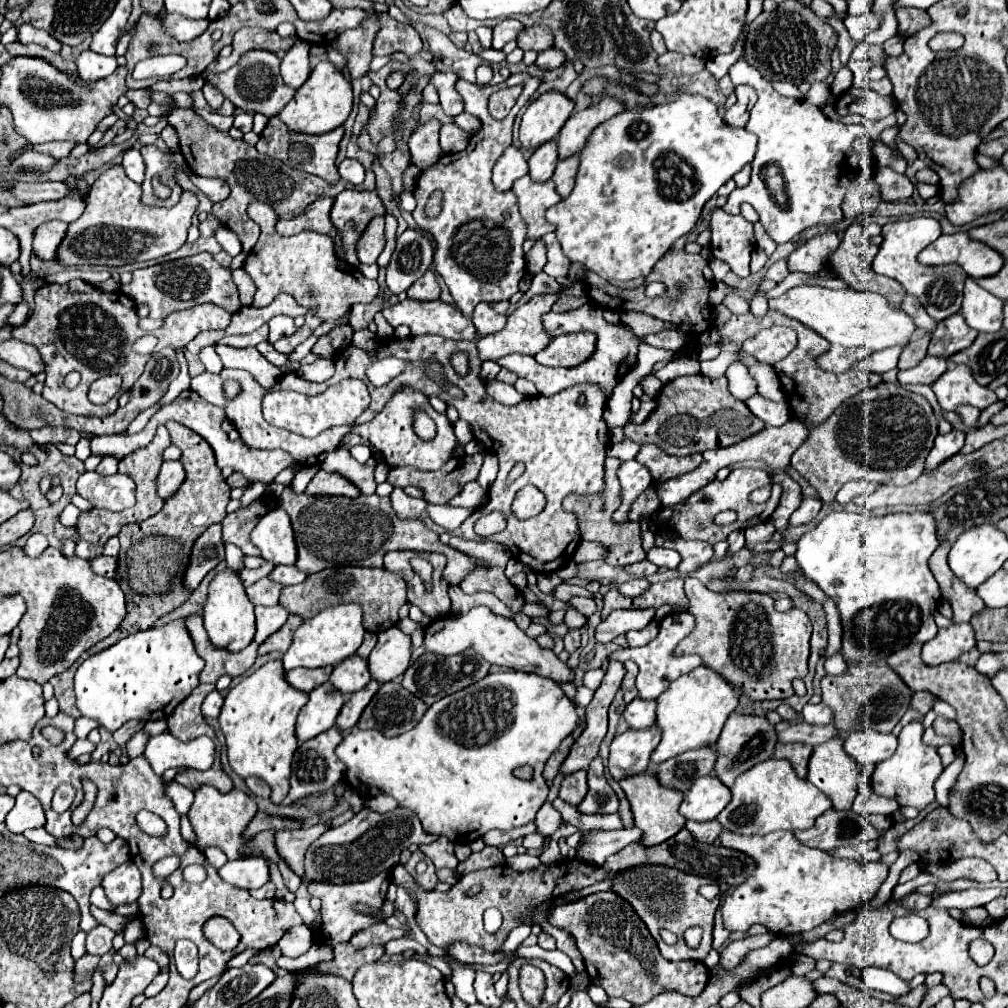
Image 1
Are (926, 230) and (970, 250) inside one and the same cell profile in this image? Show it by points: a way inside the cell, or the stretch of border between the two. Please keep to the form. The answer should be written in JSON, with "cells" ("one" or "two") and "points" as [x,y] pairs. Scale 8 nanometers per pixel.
{"cells":"two","points":[[943,235],[940,235],[936,241],[930,243],[917,256],[917,260],[922,265],[927,266],[949,265]]}

